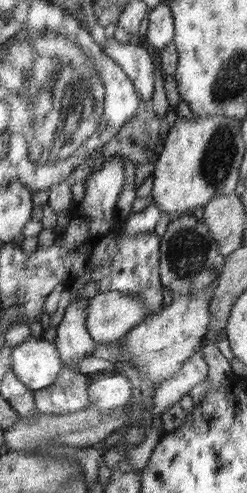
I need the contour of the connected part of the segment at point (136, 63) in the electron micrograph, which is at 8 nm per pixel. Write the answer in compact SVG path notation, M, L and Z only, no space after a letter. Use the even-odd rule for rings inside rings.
M113 37L106 38L104 51L122 67L122 70L125 70L130 80L134 82L142 106L146 105L146 101L152 100L156 65L150 51L144 49L139 40L122 44Z

